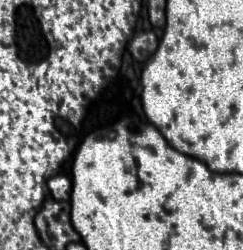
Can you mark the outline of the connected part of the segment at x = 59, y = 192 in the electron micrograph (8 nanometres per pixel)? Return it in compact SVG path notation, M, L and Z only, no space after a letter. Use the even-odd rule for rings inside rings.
M56 175L48 181L50 195L56 201L66 201L70 197L70 187L72 187L72 181L70 181L70 177L64 177L64 175Z

